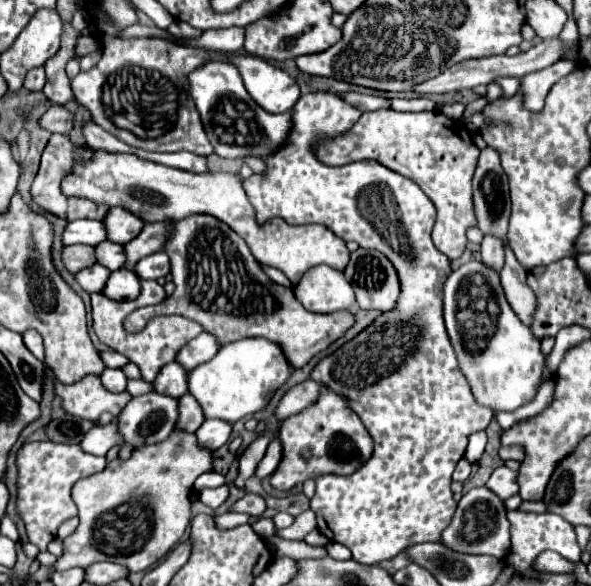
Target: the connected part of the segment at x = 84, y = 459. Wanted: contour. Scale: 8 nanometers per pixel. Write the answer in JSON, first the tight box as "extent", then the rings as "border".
{"extent":[16,441,106,550],"border":[[[52,441],[26,442],[16,458],[18,464],[18,512],[26,524],[26,532],[28,532],[28,540],[32,544],[36,544],[40,550],[46,550],[48,542],[52,542],[56,538],[56,530],[62,522],[66,522],[68,518],[74,518],[78,514],[78,508],[74,504],[74,500],[70,498],[70,488],[74,486],[76,480],[86,478],[90,474],[102,472],[106,466],[106,458],[100,456],[92,456],[86,454],[80,444],[58,444]]]}

